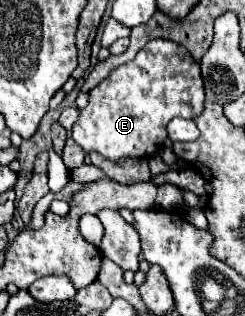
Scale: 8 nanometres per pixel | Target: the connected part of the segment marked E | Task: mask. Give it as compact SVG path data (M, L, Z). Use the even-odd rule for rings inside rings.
M150 40L134 60L122 64L116 68L102 84L98 84L90 92L88 106L80 110L80 118L72 128L72 138L76 144L80 144L86 152L94 150L102 154L108 160L120 160L120 158L146 158L156 152L168 138L166 124L172 118L196 118L204 110L204 82L200 76L200 64L188 56L180 44L172 44L170 40Z

